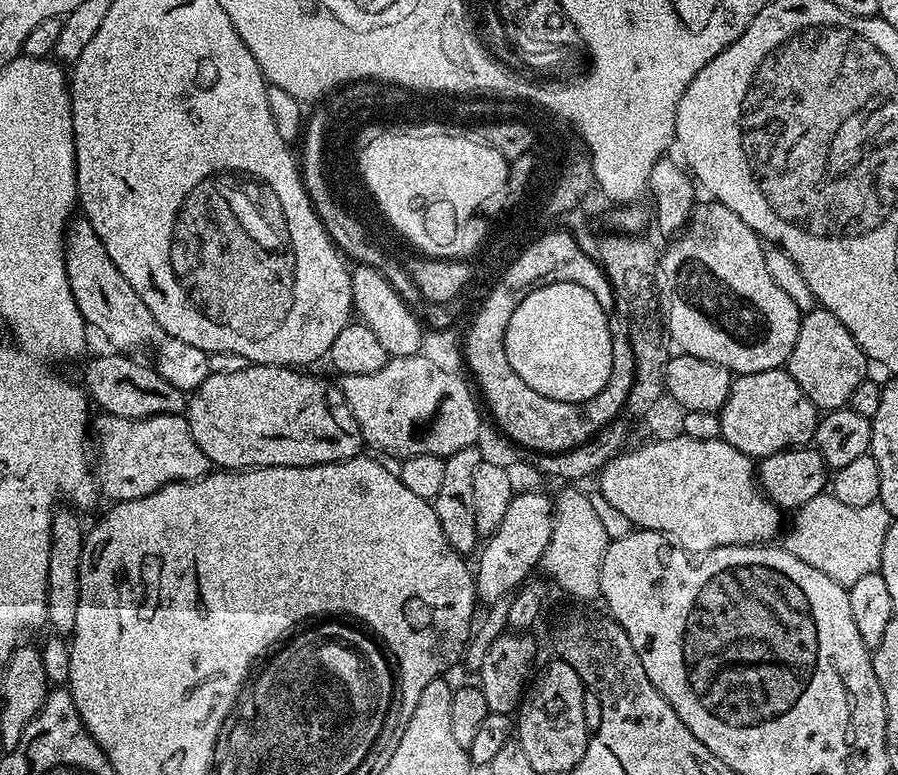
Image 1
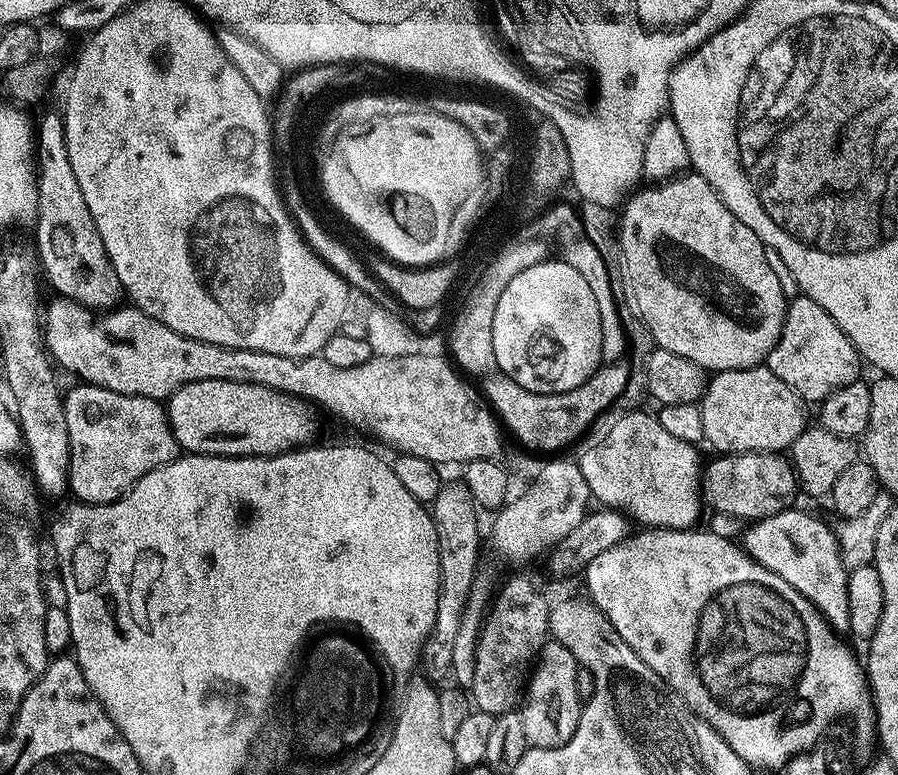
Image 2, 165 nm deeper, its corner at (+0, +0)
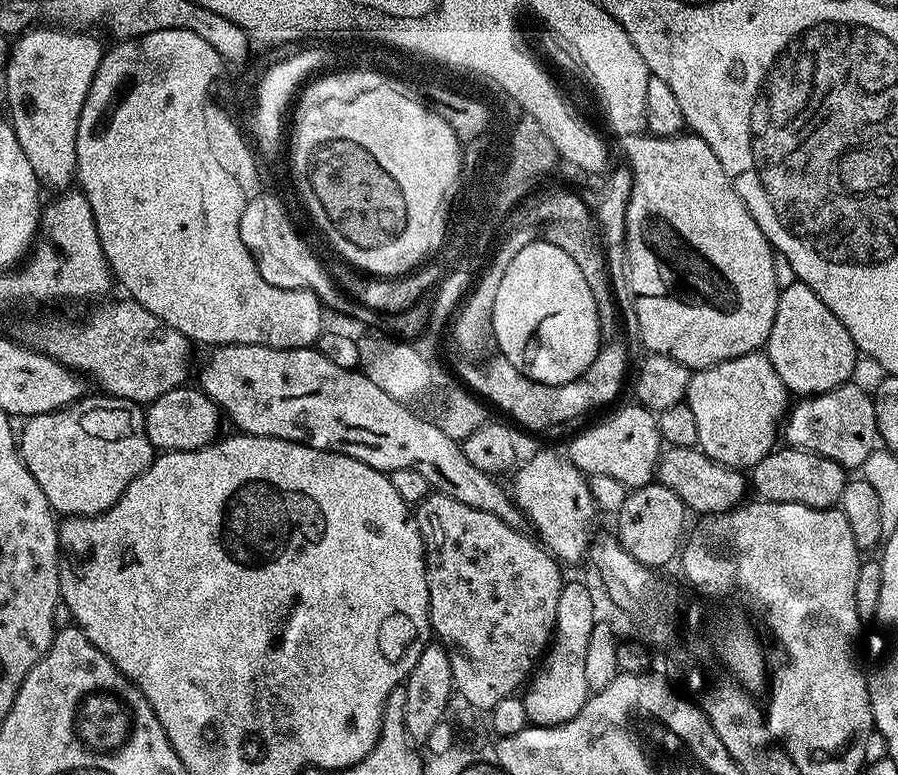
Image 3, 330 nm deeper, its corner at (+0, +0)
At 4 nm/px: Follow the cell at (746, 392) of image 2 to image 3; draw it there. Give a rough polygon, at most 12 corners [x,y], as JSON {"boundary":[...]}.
{"boundary":[[767,355],[692,372],[698,447],[751,469],[790,393]]}

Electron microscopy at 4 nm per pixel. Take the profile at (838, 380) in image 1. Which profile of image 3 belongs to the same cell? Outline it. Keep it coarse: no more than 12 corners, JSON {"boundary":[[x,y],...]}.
{"boundary":[[802,283],[781,288],[768,361],[797,397],[853,379],[858,349]]}

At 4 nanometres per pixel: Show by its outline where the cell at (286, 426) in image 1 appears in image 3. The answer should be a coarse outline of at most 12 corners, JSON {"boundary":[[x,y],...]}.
{"boundary":[[199,387],[147,405],[153,449],[186,452],[217,439],[222,411]]}

